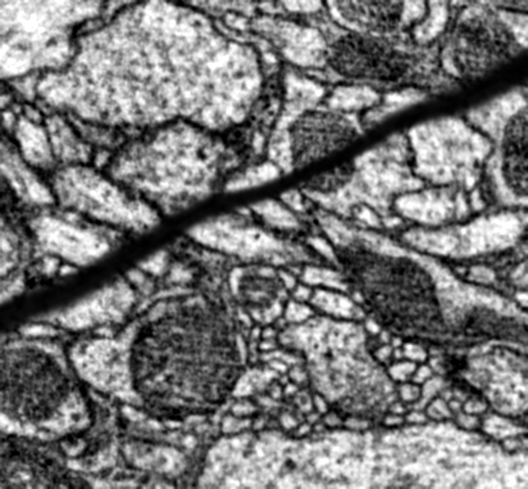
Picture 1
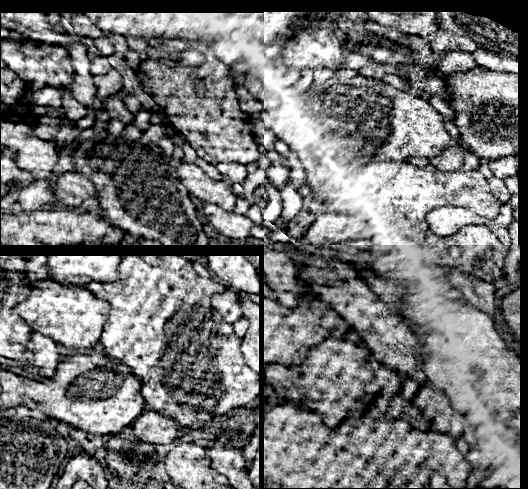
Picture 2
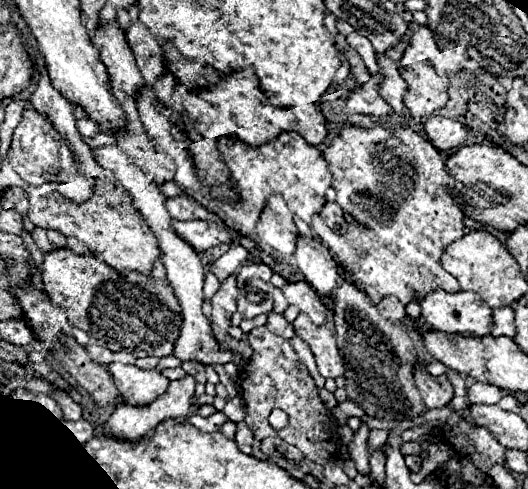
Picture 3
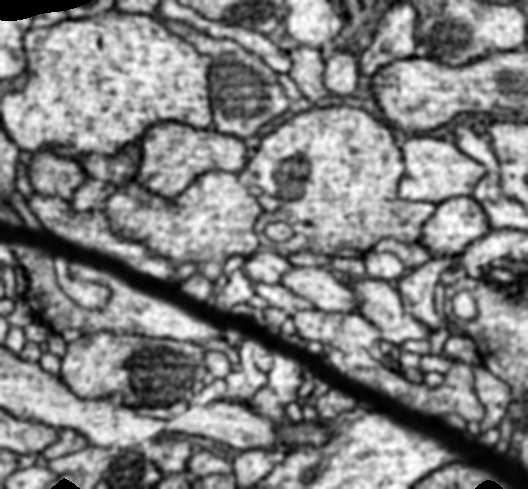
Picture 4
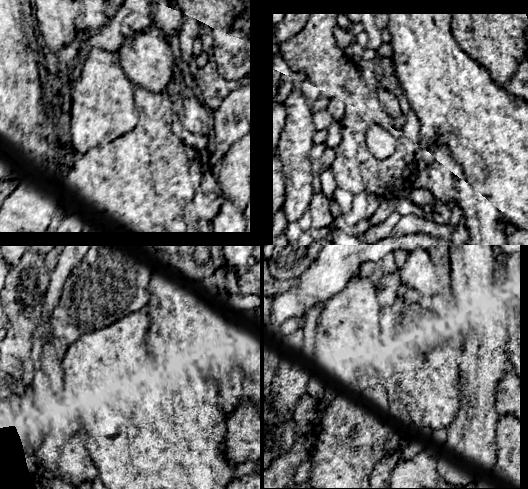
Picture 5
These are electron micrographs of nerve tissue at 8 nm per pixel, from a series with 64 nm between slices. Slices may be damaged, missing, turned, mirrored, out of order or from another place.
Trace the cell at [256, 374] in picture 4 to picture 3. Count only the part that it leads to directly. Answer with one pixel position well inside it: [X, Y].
[138, 386]

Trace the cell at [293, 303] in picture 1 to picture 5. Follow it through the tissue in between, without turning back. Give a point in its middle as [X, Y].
[321, 215]

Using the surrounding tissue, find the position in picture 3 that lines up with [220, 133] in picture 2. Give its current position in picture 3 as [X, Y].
[275, 368]

